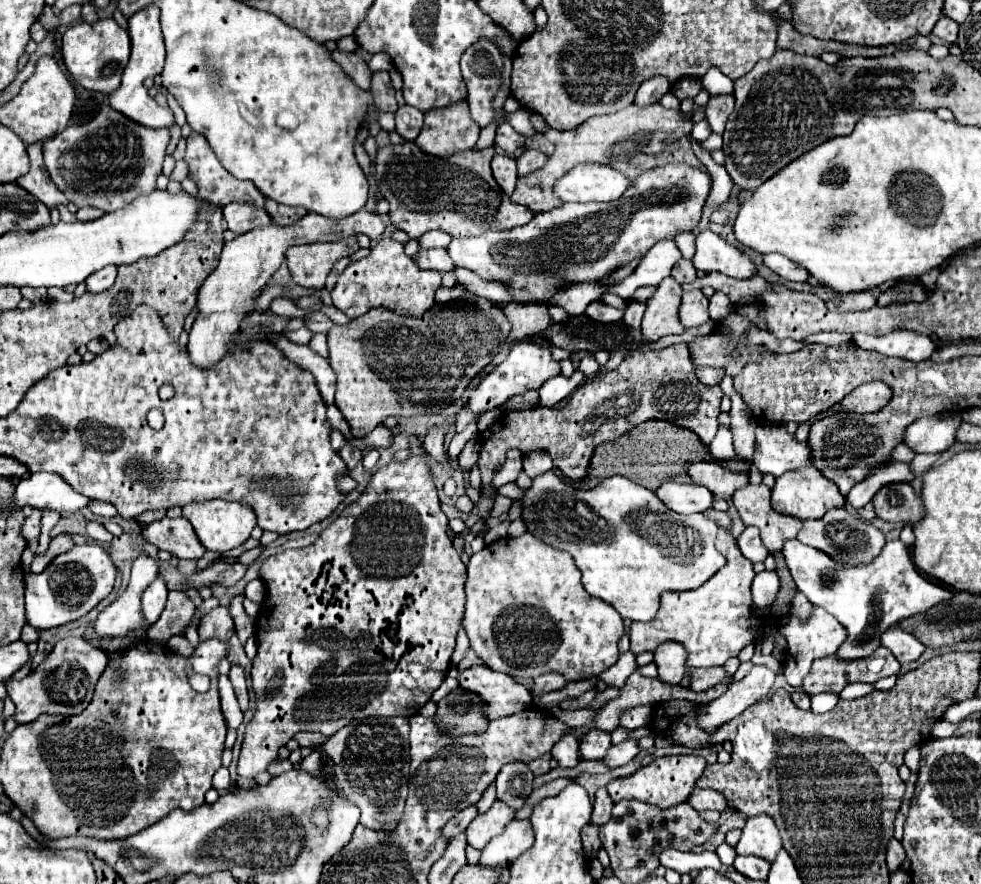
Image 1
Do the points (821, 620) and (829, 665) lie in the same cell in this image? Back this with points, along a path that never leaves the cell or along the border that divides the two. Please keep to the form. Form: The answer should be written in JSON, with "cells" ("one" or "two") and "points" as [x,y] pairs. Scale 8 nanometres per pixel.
{"cells":"two","points":[[801,686],[802,680],[810,672],[813,661],[824,656],[837,655]]}

